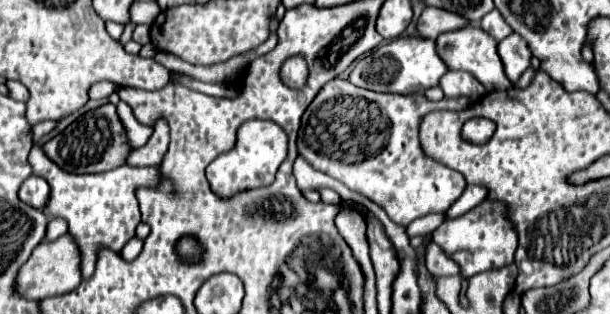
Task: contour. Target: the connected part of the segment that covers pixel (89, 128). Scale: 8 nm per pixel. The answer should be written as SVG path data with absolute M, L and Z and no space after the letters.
M106 102L96 110L90 110L76 118L64 132L54 136L50 142L42 146L44 154L56 162L62 170L72 174L94 174L94 172L108 172L122 166L132 152L132 146L126 136L126 128L116 112L116 106Z

